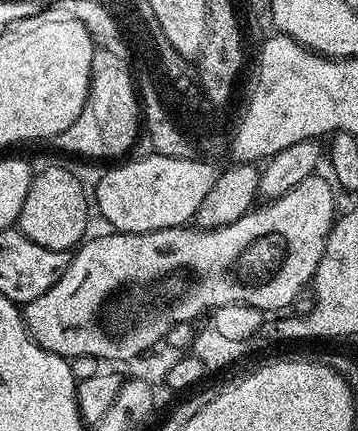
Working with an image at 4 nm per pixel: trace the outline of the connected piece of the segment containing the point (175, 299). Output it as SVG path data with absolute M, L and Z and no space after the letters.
M312 175L305 181L295 186L293 190L287 191L285 195L270 200L268 203L261 203L252 211L244 213L239 219L235 219L235 223L230 225L221 225L218 229L202 229L200 227L182 227L180 229L160 229L159 231L151 231L150 233L119 233L116 231L105 231L102 237L90 236L72 254L67 271L59 279L59 283L55 283L55 287L51 287L47 291L43 291L43 295L39 295L39 299L28 302L24 306L23 316L25 318L25 326L29 328L29 333L36 341L47 351L51 351L55 355L72 359L74 357L96 357L102 362L105 361L129 361L132 357L137 357L140 353L148 351L152 345L157 345L166 340L169 332L173 330L179 323L184 321L196 322L200 313L205 315L212 314L214 309L223 307L224 305L234 305L235 303L243 303L250 305L262 311L270 311L269 309L285 309L297 296L301 293L301 288L308 286L313 279L313 273L319 267L319 259L325 250L325 244L329 238L329 232L333 230L335 220L335 212L337 201L333 198L334 186L324 181L320 175Z

